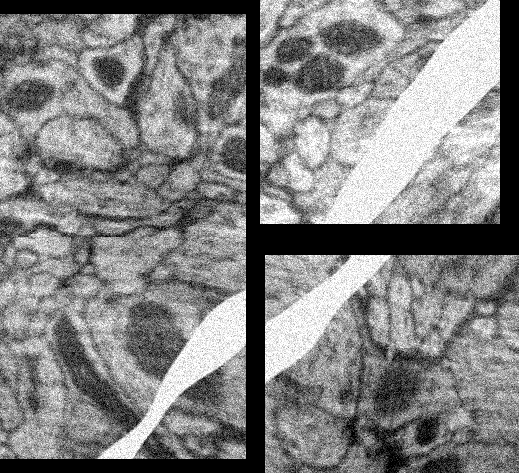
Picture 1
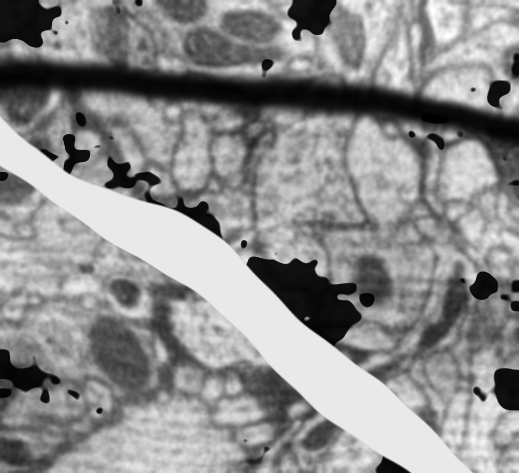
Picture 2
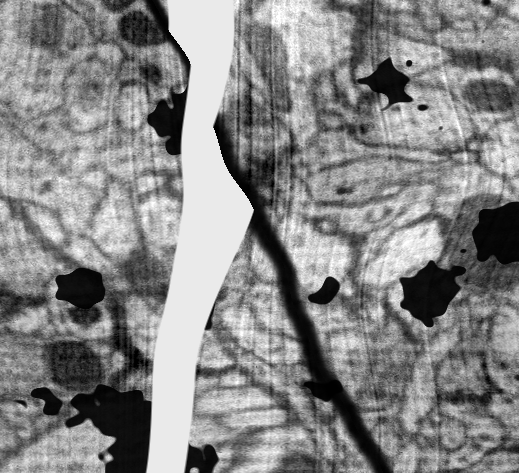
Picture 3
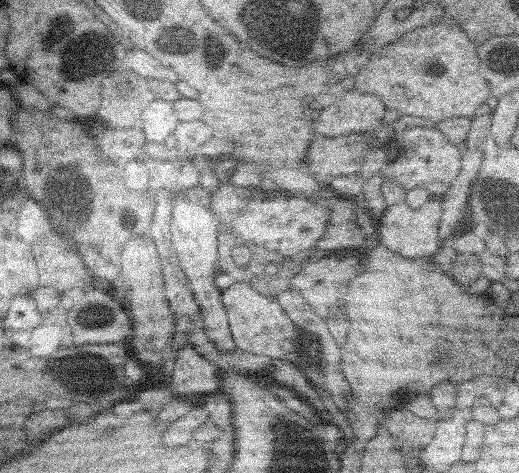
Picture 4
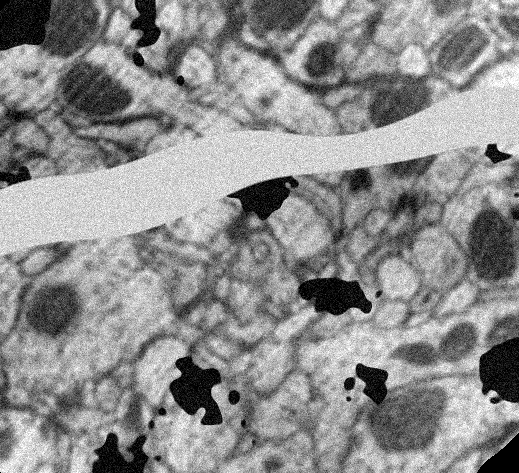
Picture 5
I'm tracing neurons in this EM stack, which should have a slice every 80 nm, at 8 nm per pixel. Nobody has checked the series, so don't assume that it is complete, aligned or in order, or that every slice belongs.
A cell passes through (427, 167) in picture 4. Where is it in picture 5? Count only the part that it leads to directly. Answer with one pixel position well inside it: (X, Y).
(196, 434)

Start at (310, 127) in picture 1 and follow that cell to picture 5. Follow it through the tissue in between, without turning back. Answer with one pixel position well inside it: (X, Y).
(398, 282)

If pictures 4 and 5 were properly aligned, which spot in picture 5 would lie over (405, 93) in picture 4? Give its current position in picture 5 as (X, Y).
(260, 464)

